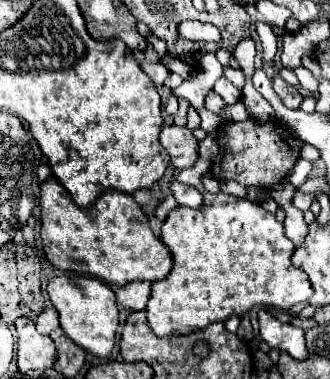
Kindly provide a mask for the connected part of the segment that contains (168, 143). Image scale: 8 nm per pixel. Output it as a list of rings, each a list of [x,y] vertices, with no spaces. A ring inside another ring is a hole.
[[[166,125],[160,133],[160,145],[168,151],[170,155],[170,163],[176,169],[184,169],[184,167],[192,167],[198,153],[198,141],[194,139],[192,131],[188,127],[176,127],[176,125]]]

